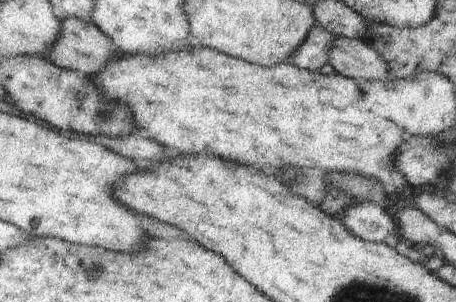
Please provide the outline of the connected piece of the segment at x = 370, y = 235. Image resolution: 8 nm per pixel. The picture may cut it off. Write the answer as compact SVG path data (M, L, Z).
M366 202L358 204L350 204L342 212L337 219L350 230L352 236L365 240L366 242L382 243L387 236L393 235L395 222L391 219L390 214L379 206Z

